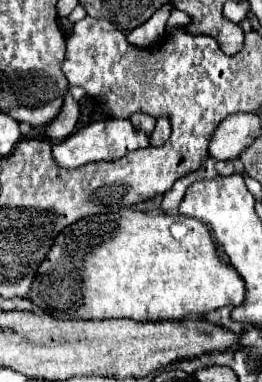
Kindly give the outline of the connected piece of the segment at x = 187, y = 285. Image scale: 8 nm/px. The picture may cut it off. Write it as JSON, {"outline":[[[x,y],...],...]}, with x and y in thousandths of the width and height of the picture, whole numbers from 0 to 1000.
{"outline":[[[466,545],[450,560],[336,565],[237,602],[153,691],[107,780],[191,827],[244,838],[496,832],[527,843],[618,843],[771,827],[847,801],[916,801],[939,785],[939,743],[893,696],[840,675],[840,654],[779,581],[695,560],[649,565],[626,555]]]}

